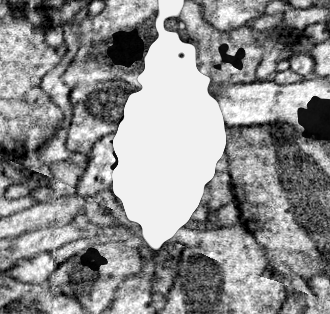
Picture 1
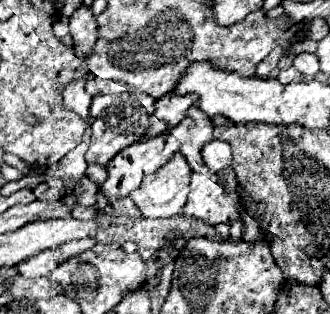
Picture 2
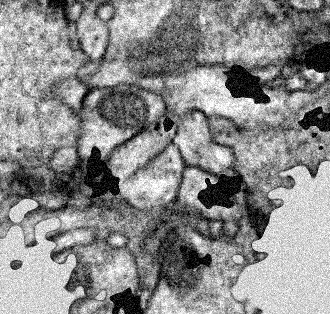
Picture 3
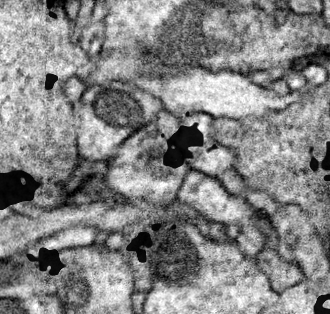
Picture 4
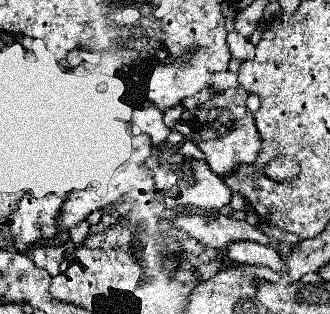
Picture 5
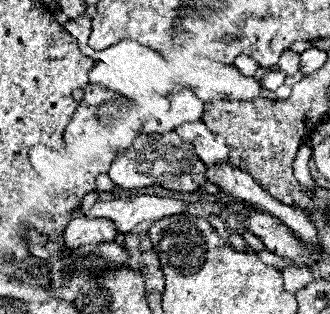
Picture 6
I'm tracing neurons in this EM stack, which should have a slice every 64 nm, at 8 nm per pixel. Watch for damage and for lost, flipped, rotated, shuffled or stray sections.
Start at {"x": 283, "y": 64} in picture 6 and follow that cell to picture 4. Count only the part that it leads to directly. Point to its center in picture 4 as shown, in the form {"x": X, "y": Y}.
{"x": 296, "y": 81}

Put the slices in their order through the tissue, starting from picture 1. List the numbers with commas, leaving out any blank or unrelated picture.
1, 2, 3, 4, 5, 6

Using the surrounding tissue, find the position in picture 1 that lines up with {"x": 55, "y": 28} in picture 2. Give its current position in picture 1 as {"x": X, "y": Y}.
{"x": 49, "y": 37}

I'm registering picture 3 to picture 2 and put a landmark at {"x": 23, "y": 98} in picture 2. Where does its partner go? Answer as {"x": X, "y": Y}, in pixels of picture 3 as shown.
{"x": 8, "y": 92}

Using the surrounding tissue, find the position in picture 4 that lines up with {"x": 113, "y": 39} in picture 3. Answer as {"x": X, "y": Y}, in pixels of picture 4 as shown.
{"x": 109, "y": 35}

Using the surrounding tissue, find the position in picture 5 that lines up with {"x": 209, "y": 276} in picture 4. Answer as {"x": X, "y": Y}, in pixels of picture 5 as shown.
{"x": 114, "y": 266}

